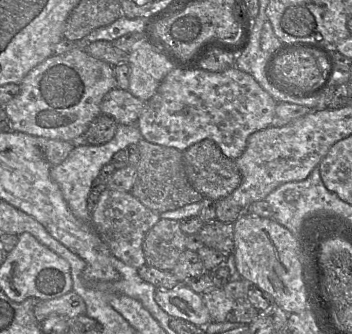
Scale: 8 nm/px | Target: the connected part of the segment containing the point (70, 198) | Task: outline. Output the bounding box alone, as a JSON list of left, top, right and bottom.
[50,124,142,223]

